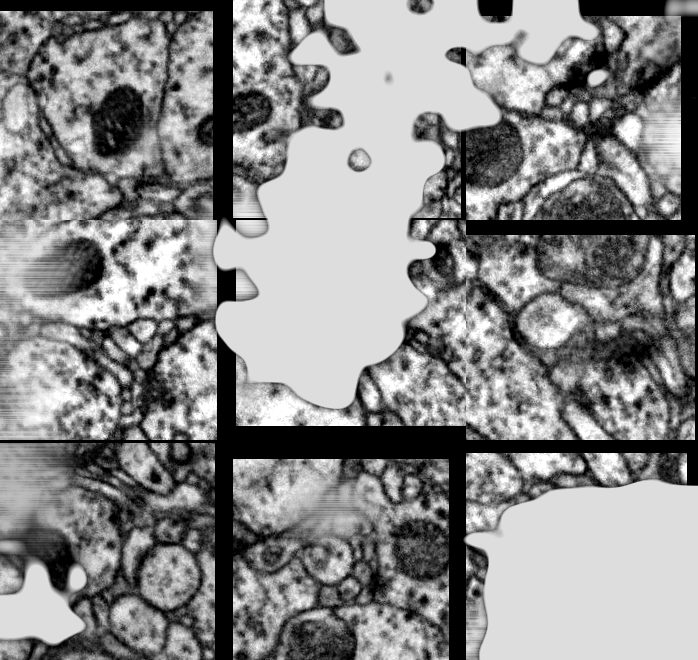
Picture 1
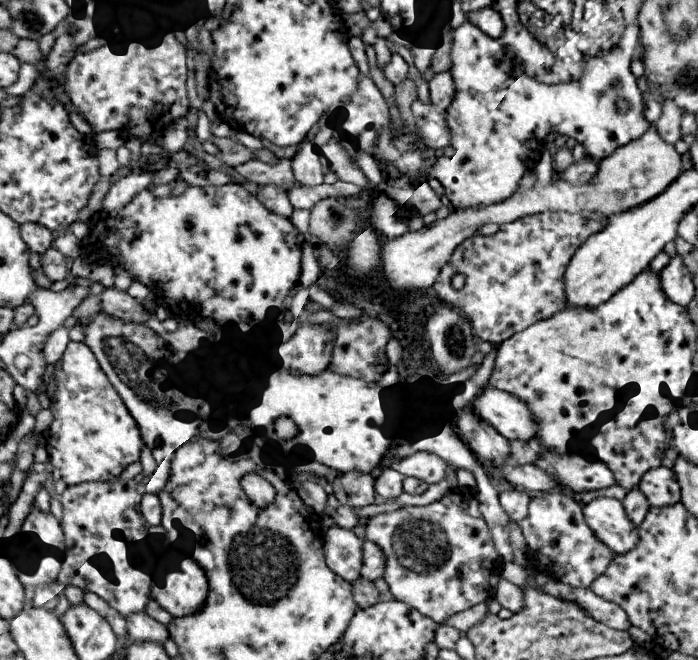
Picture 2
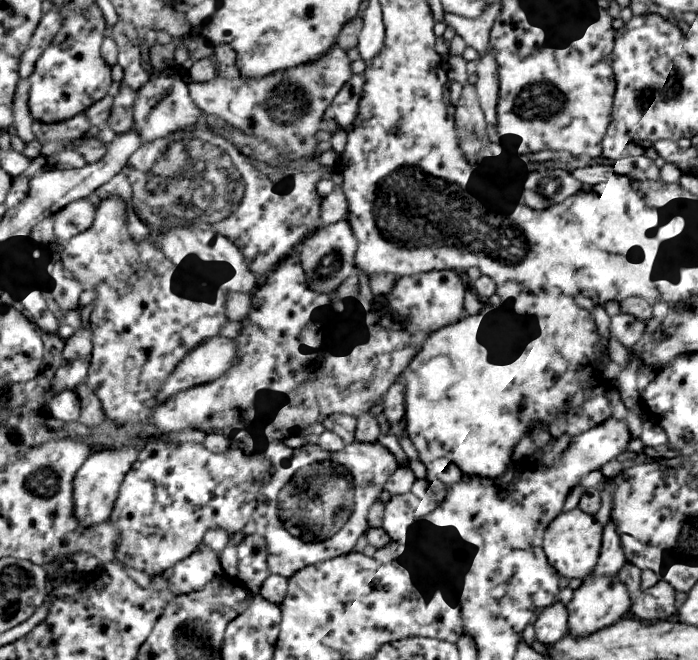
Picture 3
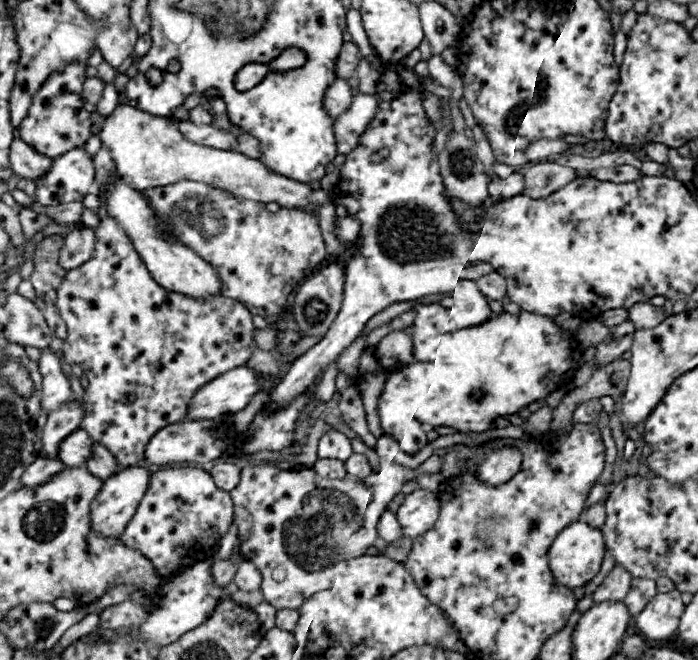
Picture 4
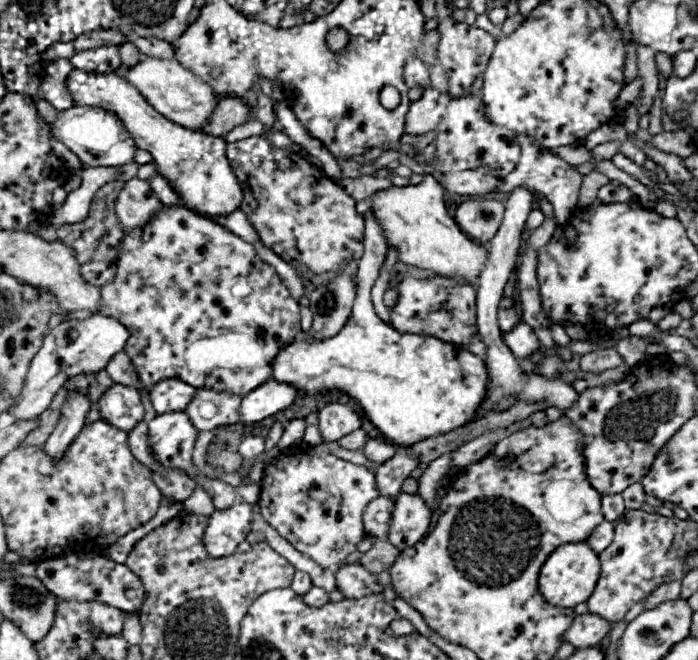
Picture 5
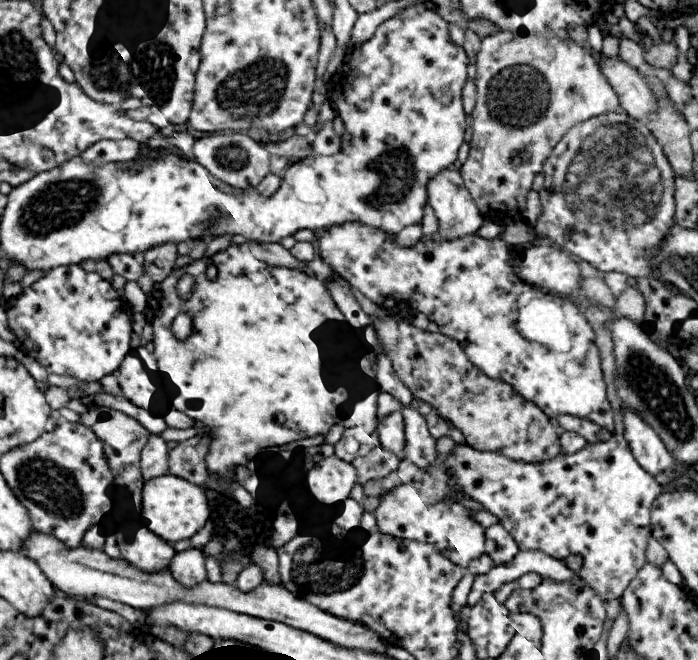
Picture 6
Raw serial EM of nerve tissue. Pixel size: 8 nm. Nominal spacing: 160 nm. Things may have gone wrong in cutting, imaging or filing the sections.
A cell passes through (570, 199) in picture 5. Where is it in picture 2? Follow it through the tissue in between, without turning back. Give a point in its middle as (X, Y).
(257, 174)

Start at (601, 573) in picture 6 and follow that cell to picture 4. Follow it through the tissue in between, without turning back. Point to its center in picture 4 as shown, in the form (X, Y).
(183, 515)

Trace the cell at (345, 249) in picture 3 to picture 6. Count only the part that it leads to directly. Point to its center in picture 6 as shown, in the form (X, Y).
(457, 215)

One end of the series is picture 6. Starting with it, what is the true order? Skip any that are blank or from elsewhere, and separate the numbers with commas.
6, 1, 3, 4, 2, 5

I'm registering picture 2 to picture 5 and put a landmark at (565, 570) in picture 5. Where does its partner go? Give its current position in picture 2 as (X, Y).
(185, 581)

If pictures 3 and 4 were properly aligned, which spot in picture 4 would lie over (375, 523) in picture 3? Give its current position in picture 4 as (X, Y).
(392, 520)

